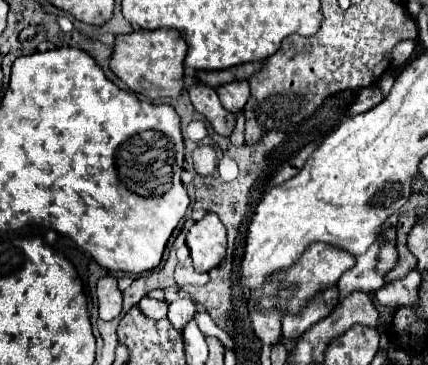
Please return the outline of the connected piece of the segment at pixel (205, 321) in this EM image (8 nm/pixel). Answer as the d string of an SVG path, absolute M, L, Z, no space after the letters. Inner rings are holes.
M207 312L196 313L195 320L201 330L202 334L206 336L214 336L219 338L223 345L227 348L234 348L233 339L224 331L221 330Z

